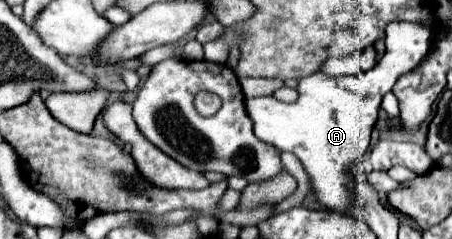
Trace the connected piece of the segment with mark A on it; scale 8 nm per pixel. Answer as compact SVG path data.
M389 23L385 29L387 51L377 67L365 75L327 77L323 73L313 73L309 77L301 77L297 83L299 99L293 105L281 103L275 97L247 99L245 107L253 119L257 139L297 155L311 177L317 199L325 207L345 213L343 209L351 207L355 187L351 167L357 157L369 151L371 131L379 117L379 105L395 81L409 73L421 57L427 55L431 35L433 31L429 31L427 23Z

